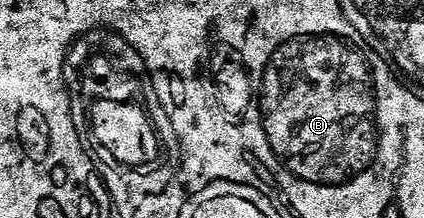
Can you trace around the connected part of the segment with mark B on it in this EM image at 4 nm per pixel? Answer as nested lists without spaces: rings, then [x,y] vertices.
[[[299,37],[296,41],[288,41],[281,45],[269,61],[265,71],[269,81],[265,81],[265,113],[269,117],[269,137],[273,137],[273,145],[277,145],[277,153],[301,173],[301,177],[309,177],[309,181],[341,181],[341,177],[349,177],[349,173],[357,173],[357,169],[365,169],[365,161],[369,161],[369,153],[373,153],[373,125],[369,125],[369,109],[377,109],[377,97],[369,97],[369,81],[373,71],[369,67],[366,54],[350,42],[330,37]]]

